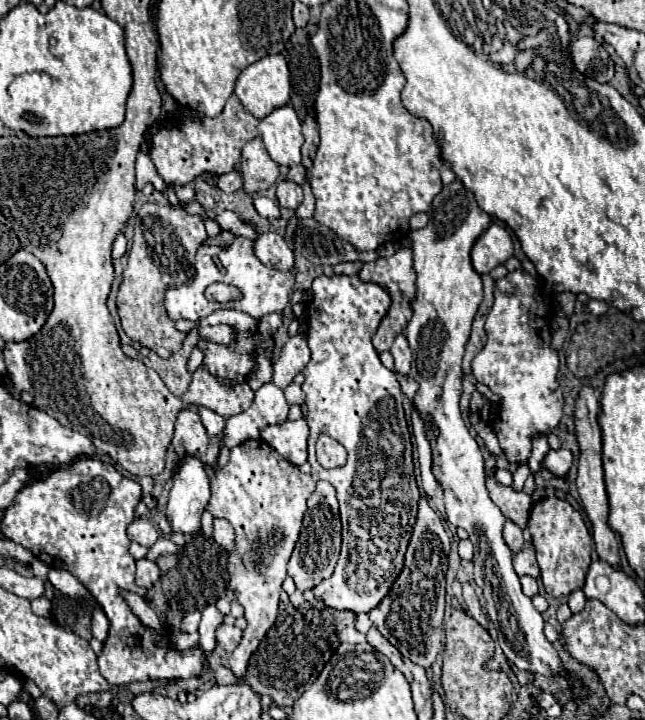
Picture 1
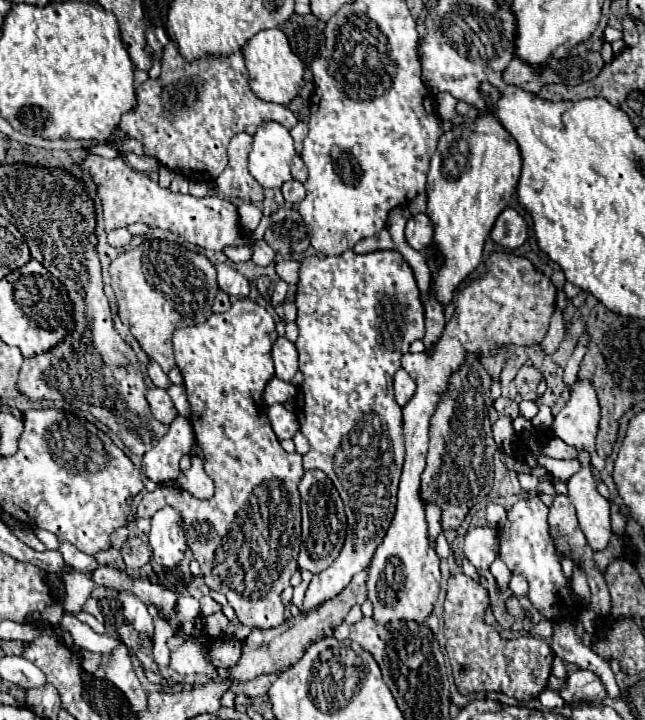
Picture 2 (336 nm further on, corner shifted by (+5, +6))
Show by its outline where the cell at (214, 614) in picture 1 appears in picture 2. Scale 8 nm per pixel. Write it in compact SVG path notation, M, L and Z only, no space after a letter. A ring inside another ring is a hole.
M222 639L222 641L218 641L218 645L214 645L214 649L210 649L208 655L216 667L230 669L238 663L238 659L242 655L242 645L240 645L240 641L234 641L234 639Z

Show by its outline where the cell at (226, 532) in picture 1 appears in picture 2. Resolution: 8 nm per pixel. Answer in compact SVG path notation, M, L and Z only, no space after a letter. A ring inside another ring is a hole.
M188 453L188 455L190 455L192 465L190 465L190 469L186 469L186 471L180 473L178 483L182 485L182 489L186 489L188 493L192 493L198 499L212 497L214 495L214 483L206 475L204 465L202 465L202 459L198 455L194 455L194 453Z

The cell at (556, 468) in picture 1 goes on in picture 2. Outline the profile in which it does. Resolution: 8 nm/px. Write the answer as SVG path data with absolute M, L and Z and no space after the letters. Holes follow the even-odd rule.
M578 379L570 389L570 399L564 409L554 417L552 431L576 449L590 449L594 469L604 469L604 459L596 455L594 439L600 421L600 405L590 379Z

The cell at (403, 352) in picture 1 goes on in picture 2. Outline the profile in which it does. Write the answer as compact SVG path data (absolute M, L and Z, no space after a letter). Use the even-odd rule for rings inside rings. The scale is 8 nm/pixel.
M400 369L400 371L394 375L394 393L396 393L396 403L398 403L400 407L404 407L404 405L410 401L410 397L414 395L414 391L416 391L414 379L412 379L404 369Z

